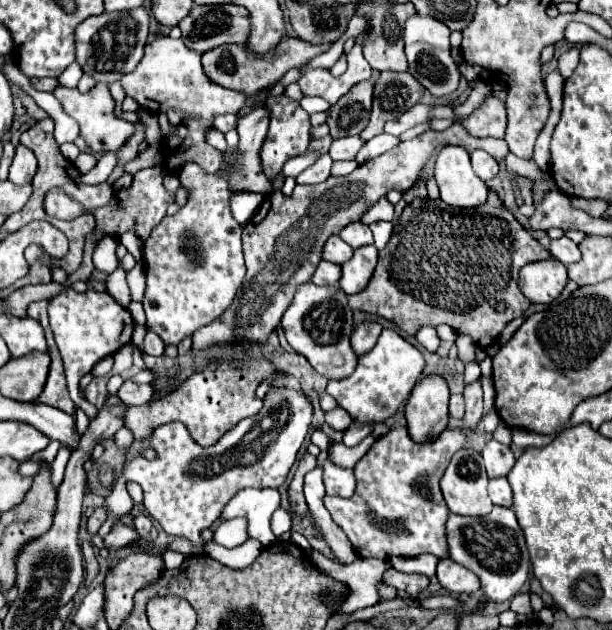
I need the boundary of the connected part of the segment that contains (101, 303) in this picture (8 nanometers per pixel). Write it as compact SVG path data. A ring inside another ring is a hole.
M67 287L63 293L59 293L57 297L53 297L49 301L49 323L51 323L53 335L55 335L55 343L63 357L69 395L75 405L92 420L96 417L98 409L88 400L80 397L79 379L83 375L87 375L99 359L119 351L123 345L127 345L131 341L131 333L133 333L133 325L135 325L133 317L107 291L75 293L71 287Z

